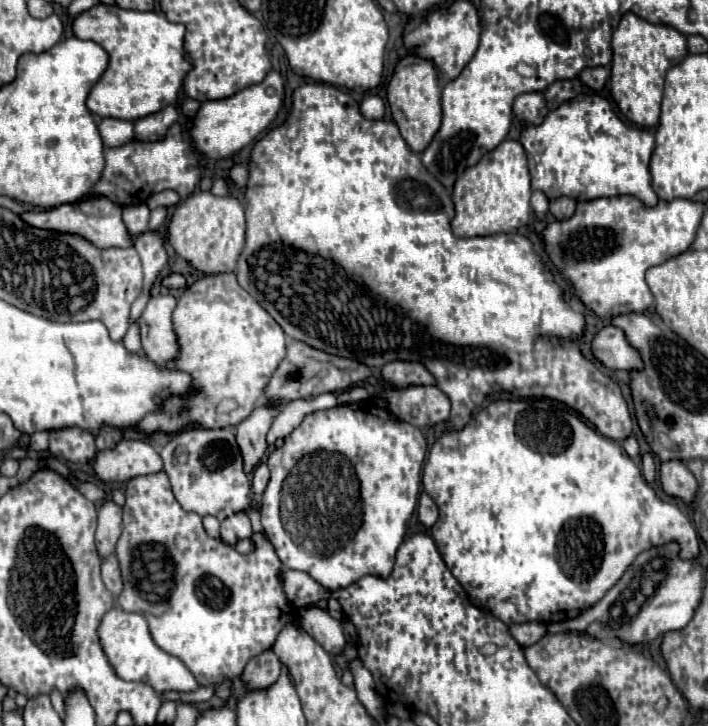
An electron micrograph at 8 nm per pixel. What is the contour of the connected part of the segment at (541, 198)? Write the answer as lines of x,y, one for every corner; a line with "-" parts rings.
535,190
533,196
531,196
531,206
533,206
535,214
537,214
539,218
543,218
543,216
547,214
547,208
549,208
549,198
547,198
541,190

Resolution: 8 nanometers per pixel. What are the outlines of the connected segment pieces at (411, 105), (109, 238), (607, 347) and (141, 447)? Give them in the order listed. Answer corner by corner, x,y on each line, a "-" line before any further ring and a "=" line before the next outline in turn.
407,56
397,64
395,74
387,88
387,102
391,108
391,116
399,126
399,132
407,142
407,146
417,154
421,154
429,146
429,142
433,140
435,132
441,126
441,88
439,86
441,86
439,74
429,60
=
89,198
87,202
81,202
81,204
63,204
59,208
43,210
43,212
23,212
19,216
25,224
29,224
33,228
55,230
61,234
75,234
75,236
89,240
97,248
113,248
113,246
125,248
125,246
133,244
127,228
123,226
123,220
121,220
121,206
111,204
111,200
103,200
103,198
=
613,324
601,328
593,338
593,356
611,370
631,370
641,368
639,354
627,344
623,332
=
121,440
111,450
97,450
93,468
103,482
127,482
135,476
159,472
163,462
149,442

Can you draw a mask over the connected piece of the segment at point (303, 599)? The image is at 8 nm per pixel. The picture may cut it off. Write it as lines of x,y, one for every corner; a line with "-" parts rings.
285,570
283,572
283,590
287,592
287,598
297,606
303,608
305,604
313,604
319,598
327,598
327,594
319,596
317,588
323,590
317,582
313,582
305,572
297,572
297,570

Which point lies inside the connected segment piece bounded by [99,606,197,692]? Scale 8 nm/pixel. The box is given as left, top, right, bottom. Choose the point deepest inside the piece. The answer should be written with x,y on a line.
125,637

